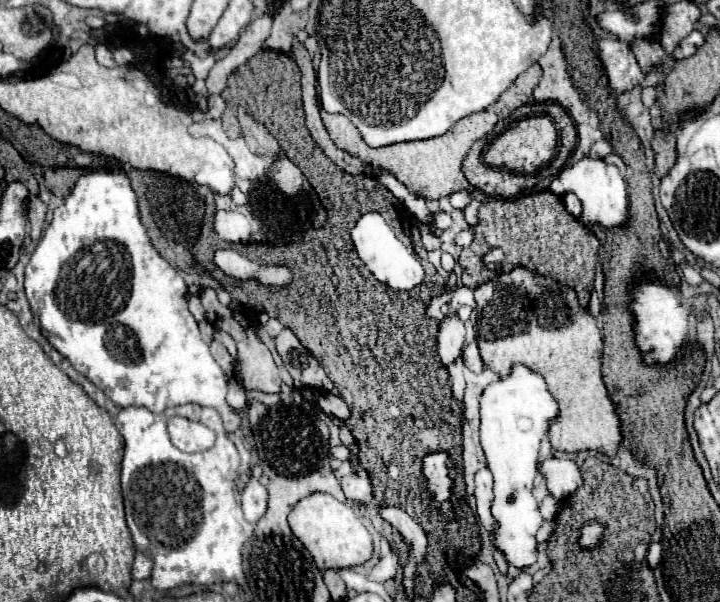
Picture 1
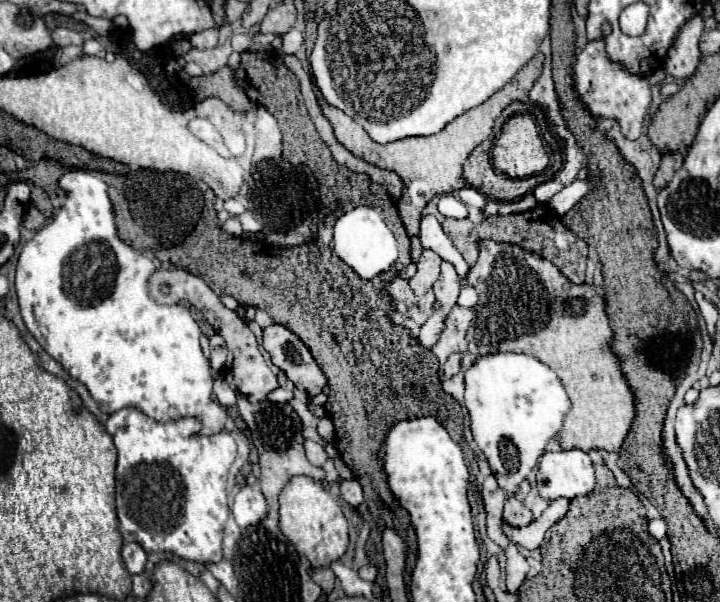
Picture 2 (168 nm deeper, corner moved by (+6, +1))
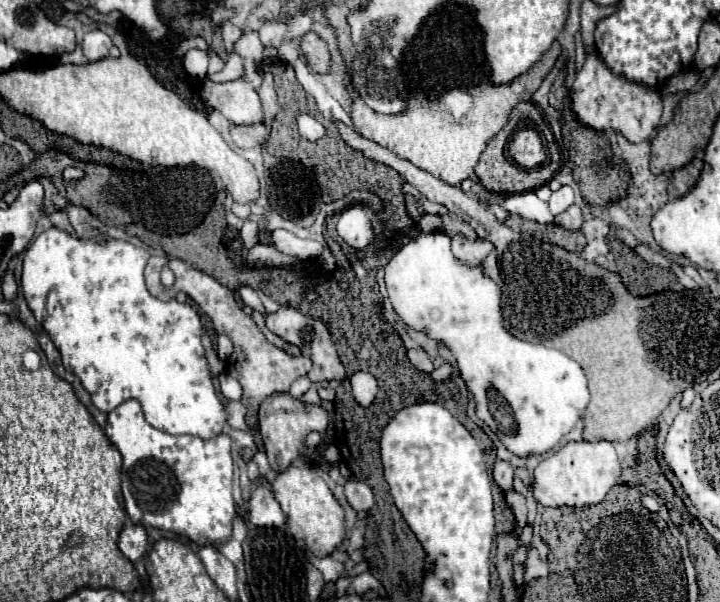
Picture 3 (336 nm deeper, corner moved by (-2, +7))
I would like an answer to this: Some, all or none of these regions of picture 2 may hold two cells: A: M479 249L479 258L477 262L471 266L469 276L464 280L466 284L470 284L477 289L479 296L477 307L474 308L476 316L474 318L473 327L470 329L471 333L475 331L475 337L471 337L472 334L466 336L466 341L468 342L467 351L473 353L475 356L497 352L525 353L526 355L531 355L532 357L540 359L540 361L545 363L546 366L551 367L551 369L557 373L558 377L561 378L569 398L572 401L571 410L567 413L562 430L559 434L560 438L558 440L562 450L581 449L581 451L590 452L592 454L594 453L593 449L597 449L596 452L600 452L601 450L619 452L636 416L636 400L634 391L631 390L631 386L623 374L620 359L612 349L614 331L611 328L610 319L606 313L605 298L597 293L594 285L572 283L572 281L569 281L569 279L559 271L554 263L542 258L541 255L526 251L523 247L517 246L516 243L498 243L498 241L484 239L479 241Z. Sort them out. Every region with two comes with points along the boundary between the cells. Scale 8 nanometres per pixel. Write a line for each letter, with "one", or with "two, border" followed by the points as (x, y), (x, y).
A: one

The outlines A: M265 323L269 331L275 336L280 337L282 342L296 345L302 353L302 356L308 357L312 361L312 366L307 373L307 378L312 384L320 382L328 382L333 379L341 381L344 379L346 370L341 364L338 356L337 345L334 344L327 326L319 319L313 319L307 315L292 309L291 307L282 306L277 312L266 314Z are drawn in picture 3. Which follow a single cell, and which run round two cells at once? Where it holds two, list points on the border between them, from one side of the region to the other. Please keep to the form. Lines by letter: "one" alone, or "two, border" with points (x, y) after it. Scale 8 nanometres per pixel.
A: one

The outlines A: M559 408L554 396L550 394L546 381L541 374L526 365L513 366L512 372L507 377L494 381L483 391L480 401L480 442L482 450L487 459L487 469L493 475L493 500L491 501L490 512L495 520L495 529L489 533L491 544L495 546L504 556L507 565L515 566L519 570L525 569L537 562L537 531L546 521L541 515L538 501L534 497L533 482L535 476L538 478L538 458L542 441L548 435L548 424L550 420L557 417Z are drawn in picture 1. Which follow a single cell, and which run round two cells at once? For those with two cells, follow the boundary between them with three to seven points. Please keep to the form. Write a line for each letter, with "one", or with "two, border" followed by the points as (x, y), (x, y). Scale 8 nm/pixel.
A: one

